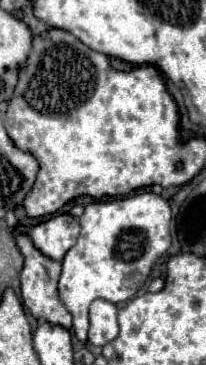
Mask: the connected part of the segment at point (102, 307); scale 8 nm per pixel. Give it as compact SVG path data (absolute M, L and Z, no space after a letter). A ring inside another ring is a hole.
M96 299L90 305L90 331L88 341L92 345L106 345L118 335L118 307L110 301Z

